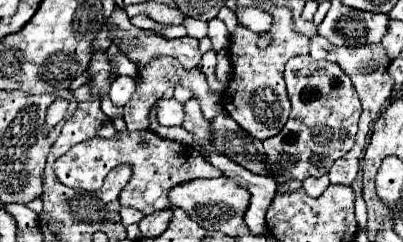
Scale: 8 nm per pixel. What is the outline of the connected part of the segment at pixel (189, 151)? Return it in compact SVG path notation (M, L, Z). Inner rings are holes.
M144 129L144 131L124 131L116 133L112 139L94 137L90 141L74 145L68 153L64 153L56 163L54 171L56 177L72 189L84 189L84 191L96 191L102 187L104 177L116 167L116 165L130 165L132 177L128 185L120 193L120 205L134 207L142 211L144 215L150 215L154 211L162 209L174 209L174 205L168 199L168 193L172 187L180 183L188 183L194 179L208 179L208 177L222 177L222 171L210 165L192 145L176 143L170 139L162 139L156 133Z

